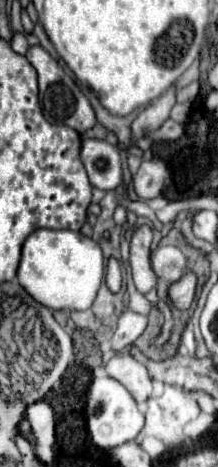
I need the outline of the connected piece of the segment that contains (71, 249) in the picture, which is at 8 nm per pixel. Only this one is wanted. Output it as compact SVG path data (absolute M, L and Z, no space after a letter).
M35 229L23 243L17 279L35 301L49 309L83 311L95 301L103 273L105 259L93 239L69 229Z

